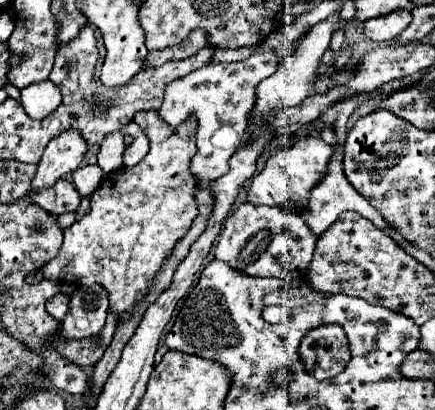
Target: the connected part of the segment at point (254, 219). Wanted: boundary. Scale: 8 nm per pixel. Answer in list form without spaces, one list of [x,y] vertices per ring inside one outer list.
[[[243,203],[227,217],[223,231],[219,233],[219,241],[213,247],[213,257],[227,261],[233,269],[247,275],[291,281],[307,271],[307,265],[311,263],[311,249],[315,249],[315,235],[297,213],[289,213],[279,207]]]

